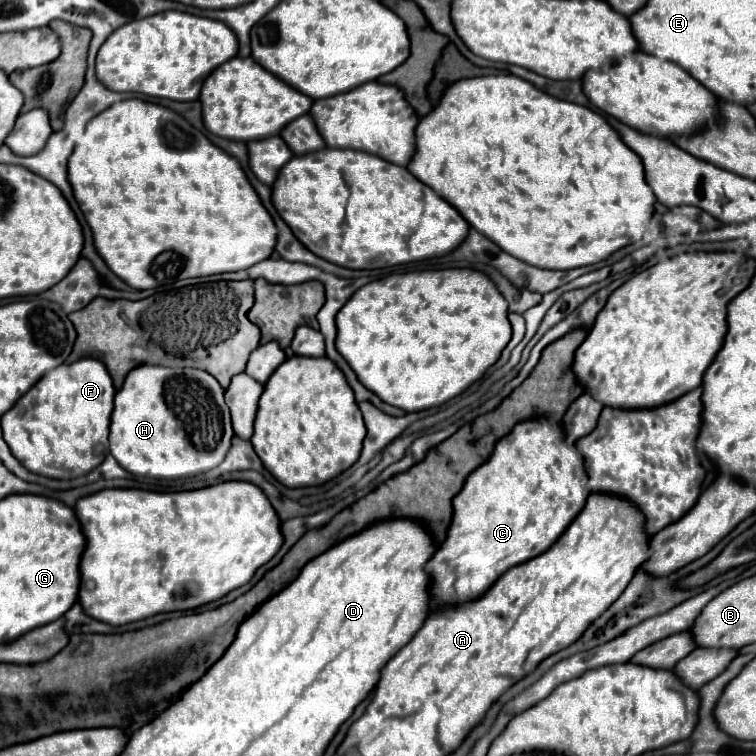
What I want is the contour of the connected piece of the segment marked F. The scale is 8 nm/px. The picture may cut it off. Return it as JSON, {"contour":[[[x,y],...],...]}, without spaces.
{"contour":[[[79,359],[51,369],[3,417],[3,437],[13,455],[33,473],[75,479],[99,467],[109,453],[109,419],[115,387],[99,359]]]}

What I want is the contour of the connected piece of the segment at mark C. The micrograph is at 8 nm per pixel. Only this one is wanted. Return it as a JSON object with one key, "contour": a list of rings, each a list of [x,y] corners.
{"contour":[[[545,417],[517,423],[511,433],[497,441],[491,457],[467,477],[461,493],[453,499],[453,523],[449,535],[427,563],[427,569],[433,575],[431,609],[445,603],[477,599],[507,569],[547,551],[585,507],[589,493],[585,459],[575,449],[575,443],[567,439],[563,425]]]}

